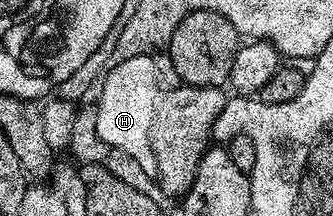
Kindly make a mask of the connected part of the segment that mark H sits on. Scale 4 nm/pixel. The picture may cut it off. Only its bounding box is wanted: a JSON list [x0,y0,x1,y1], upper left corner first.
[96,55,158,177]

